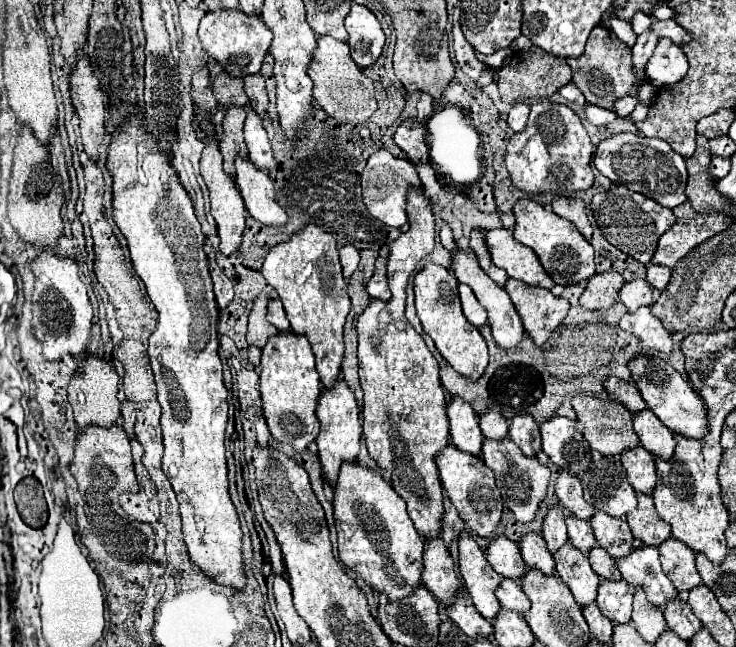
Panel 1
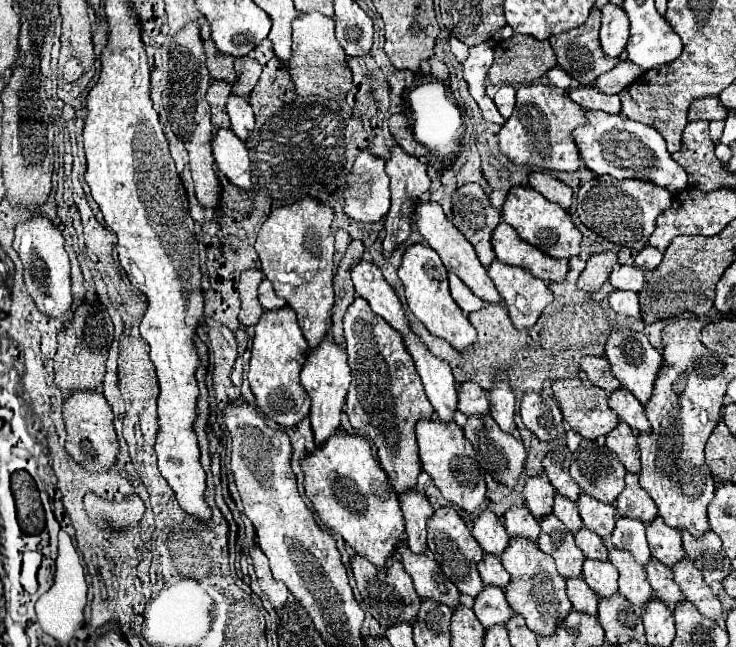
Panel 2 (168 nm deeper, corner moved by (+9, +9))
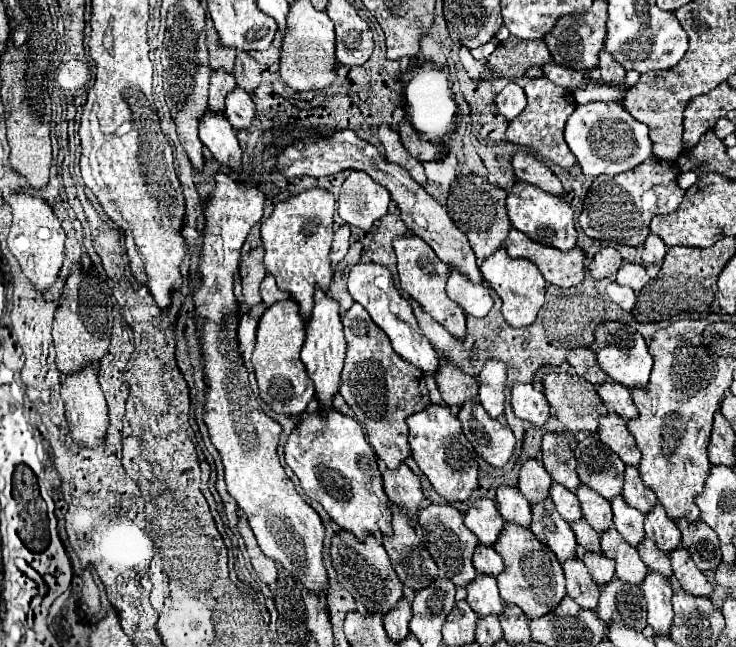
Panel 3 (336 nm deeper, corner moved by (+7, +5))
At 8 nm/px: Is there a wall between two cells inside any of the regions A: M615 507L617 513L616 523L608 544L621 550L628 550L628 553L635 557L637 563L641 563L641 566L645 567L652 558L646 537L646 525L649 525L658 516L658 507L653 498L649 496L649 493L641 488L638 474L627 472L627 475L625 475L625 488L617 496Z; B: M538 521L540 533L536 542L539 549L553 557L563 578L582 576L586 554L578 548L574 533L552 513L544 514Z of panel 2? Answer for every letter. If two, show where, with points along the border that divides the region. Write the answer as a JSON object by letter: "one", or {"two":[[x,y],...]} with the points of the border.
{"A":{"two":[[617,515],[634,517],[646,524]]},"B":"one"}

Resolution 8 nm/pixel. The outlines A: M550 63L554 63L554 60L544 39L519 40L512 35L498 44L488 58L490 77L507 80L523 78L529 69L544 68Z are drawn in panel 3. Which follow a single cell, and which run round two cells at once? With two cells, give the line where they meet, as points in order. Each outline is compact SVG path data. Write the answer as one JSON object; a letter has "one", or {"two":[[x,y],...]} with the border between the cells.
{"A":"one"}

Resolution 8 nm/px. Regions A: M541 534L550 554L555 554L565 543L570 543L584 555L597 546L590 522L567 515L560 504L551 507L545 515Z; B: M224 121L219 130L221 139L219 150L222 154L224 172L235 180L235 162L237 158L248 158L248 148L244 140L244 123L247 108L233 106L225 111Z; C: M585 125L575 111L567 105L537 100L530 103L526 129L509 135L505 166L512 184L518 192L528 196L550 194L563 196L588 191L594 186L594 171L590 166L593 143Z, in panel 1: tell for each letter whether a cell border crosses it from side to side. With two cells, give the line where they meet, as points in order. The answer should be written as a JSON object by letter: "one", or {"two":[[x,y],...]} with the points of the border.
{"A":{"two":[[566,514],[564,524],[569,542]]},"B":"one","C":"one"}

